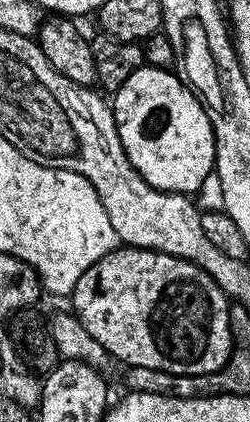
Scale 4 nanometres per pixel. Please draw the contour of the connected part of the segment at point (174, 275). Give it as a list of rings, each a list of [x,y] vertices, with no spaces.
[[[126,245],[116,246],[101,261],[97,261],[77,281],[75,290],[69,296],[69,302],[72,303],[73,314],[76,319],[85,325],[85,329],[107,350],[112,360],[123,362],[127,367],[144,367],[145,369],[157,369],[170,375],[208,375],[214,371],[220,371],[231,357],[233,350],[233,336],[231,334],[231,312],[229,310],[229,300],[223,294],[223,290],[216,285],[209,276],[203,272],[197,265],[193,265],[184,259],[178,259],[175,255],[166,255],[160,251],[152,251],[146,247],[128,247]]]

